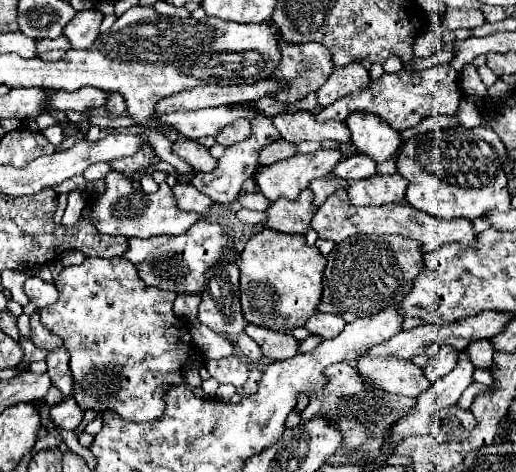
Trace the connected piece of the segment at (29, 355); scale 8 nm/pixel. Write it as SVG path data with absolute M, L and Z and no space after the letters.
M20 335L18 341L20 341L22 349L24 349L24 361L26 361L26 363L42 361L42 359L46 357L46 351L42 351L42 349L38 349L38 347L32 347L32 341L30 341L30 339L26 339L26 337Z

